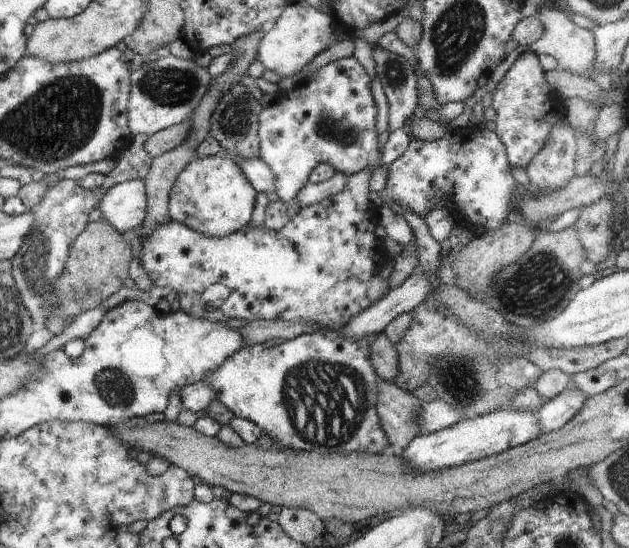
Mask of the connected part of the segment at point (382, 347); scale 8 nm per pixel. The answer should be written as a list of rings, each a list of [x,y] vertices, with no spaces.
[[[383,333],[370,343],[370,361],[378,378],[394,382],[398,377],[399,359],[395,344]]]

